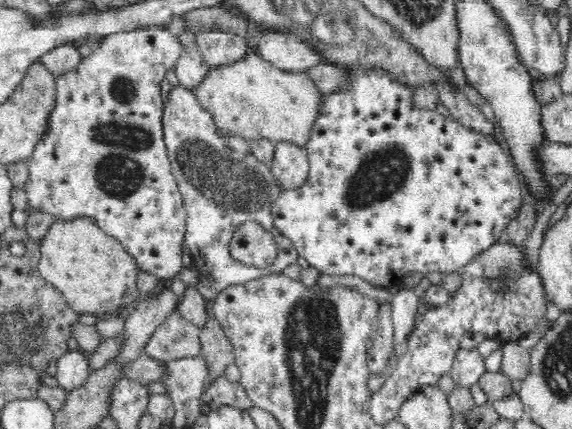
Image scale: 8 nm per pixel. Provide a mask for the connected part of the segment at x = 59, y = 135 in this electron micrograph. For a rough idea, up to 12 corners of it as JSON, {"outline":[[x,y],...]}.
{"outline":[[172,27],[110,33],[56,77],[29,206],[182,270],[163,133]]}

